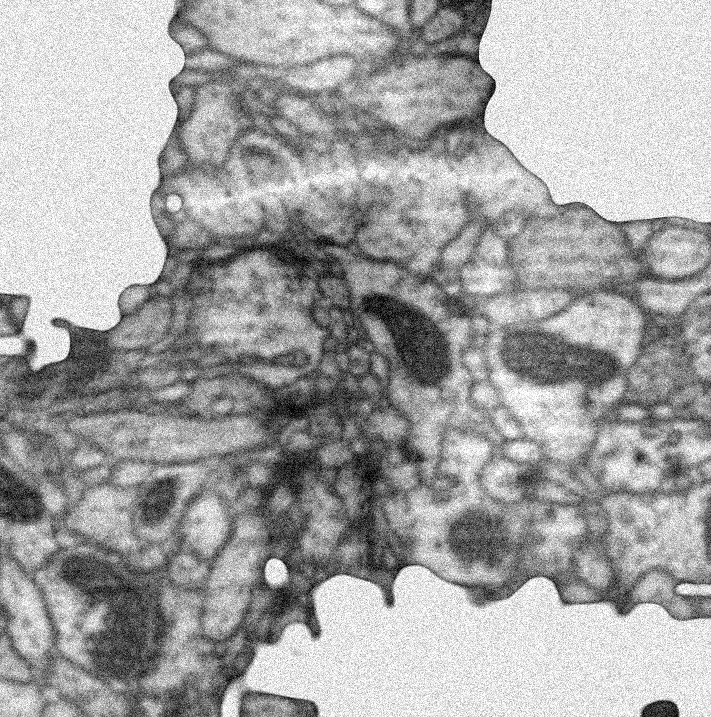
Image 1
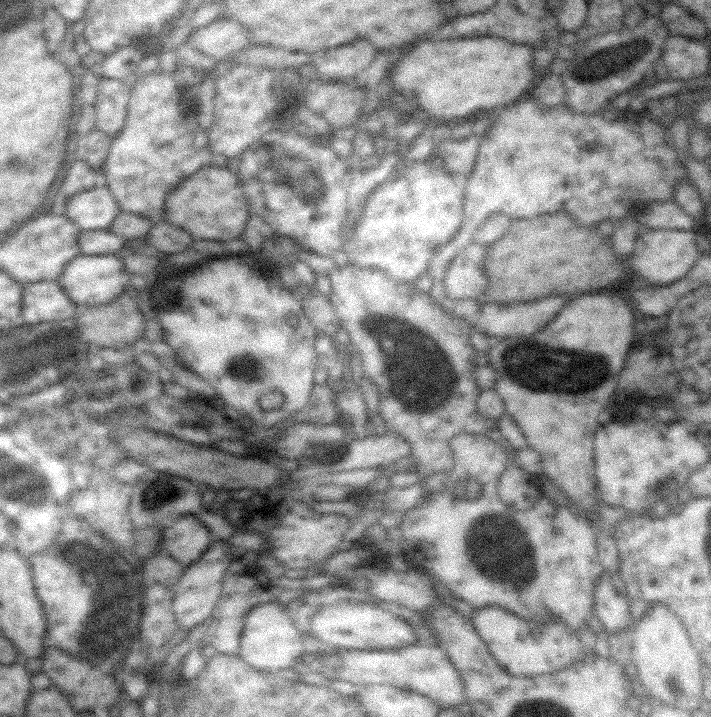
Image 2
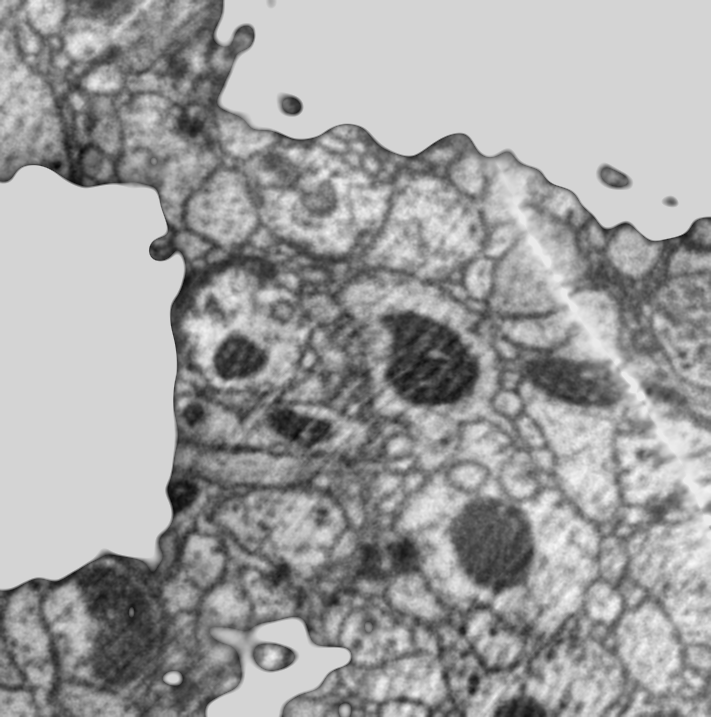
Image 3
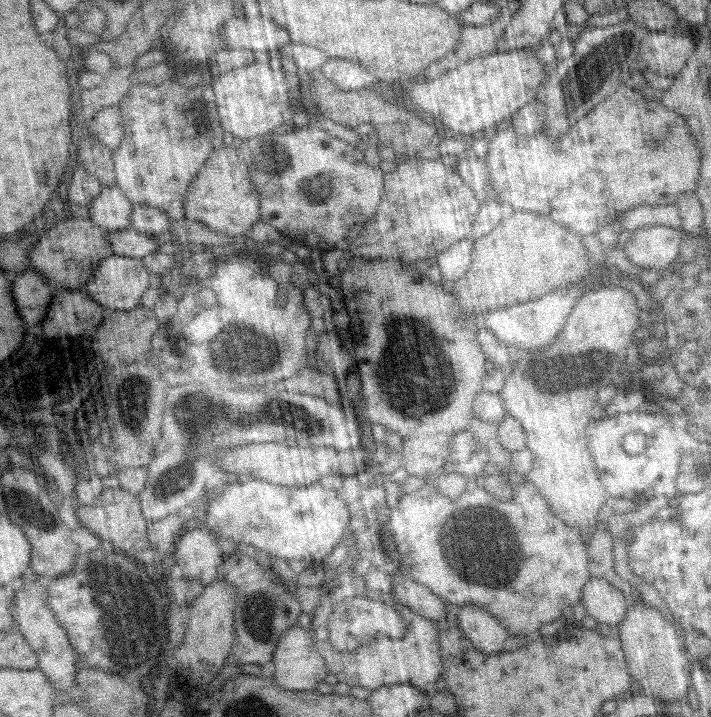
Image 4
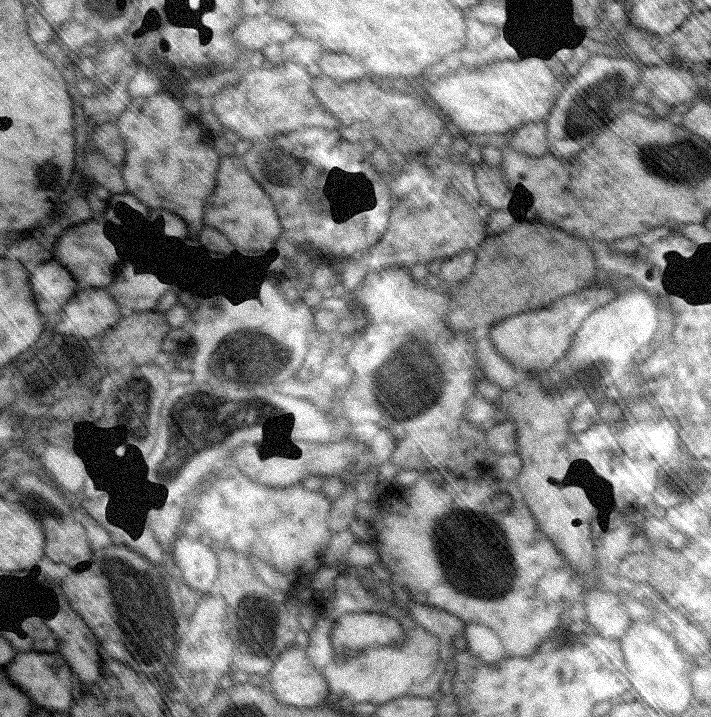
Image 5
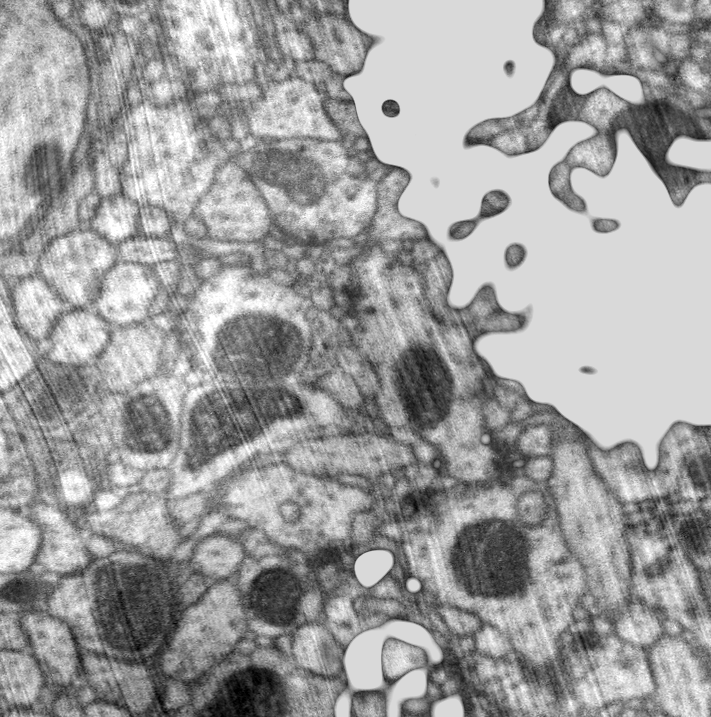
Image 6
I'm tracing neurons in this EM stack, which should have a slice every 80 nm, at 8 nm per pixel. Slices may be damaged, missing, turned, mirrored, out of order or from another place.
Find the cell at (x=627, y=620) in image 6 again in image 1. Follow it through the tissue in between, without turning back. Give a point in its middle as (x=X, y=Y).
(x=593, y=567)

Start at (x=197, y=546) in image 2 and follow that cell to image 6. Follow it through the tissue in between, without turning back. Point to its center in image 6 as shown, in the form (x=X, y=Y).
(x=217, y=556)

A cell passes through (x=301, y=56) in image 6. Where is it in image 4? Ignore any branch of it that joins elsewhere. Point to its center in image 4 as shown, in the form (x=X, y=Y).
(x=253, y=33)

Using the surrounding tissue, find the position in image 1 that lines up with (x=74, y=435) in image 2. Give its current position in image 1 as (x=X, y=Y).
(x=73, y=450)

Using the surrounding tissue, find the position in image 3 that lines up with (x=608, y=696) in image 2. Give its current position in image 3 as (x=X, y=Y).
(x=586, y=680)

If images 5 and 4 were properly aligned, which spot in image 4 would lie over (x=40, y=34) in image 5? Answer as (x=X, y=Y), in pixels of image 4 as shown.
(x=49, y=22)

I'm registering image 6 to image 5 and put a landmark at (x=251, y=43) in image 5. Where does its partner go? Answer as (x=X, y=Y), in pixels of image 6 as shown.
(x=260, y=54)

